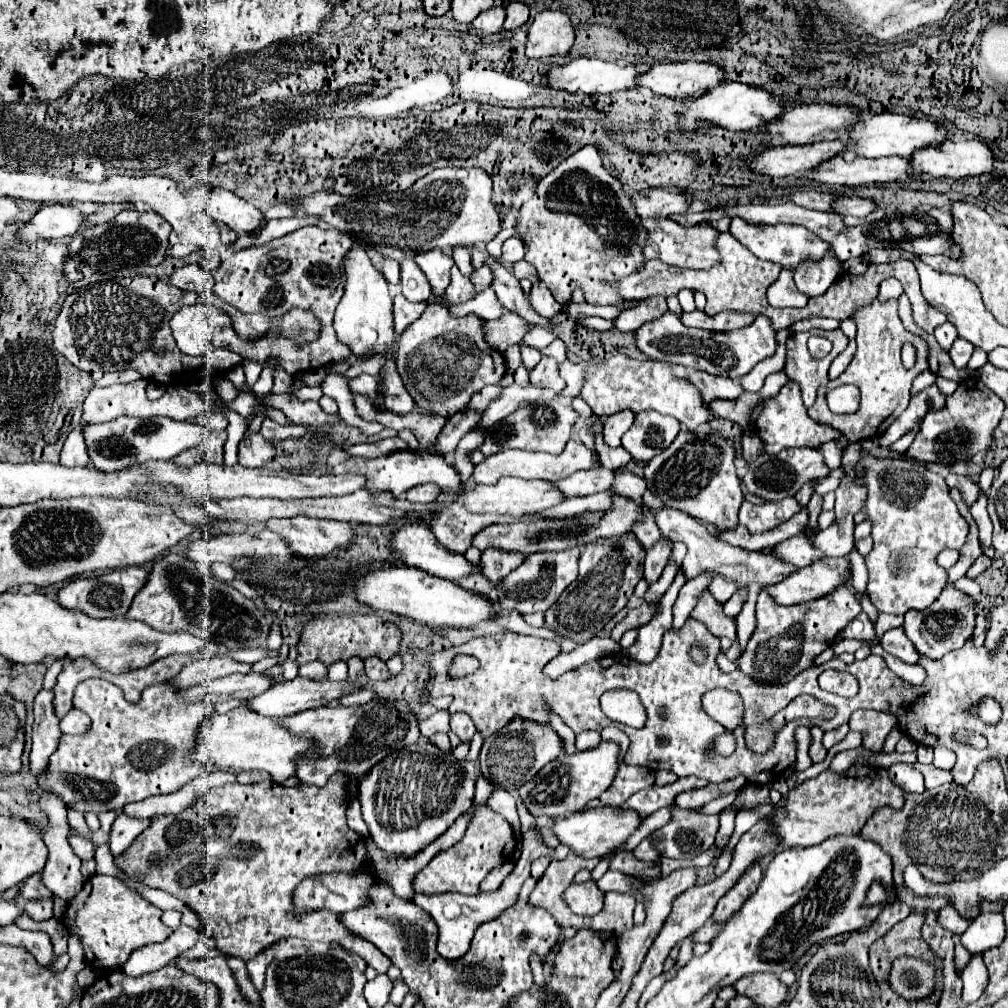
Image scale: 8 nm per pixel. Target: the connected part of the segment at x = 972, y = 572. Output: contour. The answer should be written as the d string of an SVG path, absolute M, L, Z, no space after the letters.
M982 555L979 558L977 558L974 564L970 567L966 576L970 579L975 579L977 576L983 573L988 567L990 567L991 564L991 560L989 560L989 558L987 558L986 556Z

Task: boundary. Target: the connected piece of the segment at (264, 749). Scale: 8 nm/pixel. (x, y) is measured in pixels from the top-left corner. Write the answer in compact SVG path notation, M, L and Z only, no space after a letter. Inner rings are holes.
M245 702L227 714L209 714L197 728L195 748L189 752L189 760L195 764L213 764L221 770L265 770L277 784L293 776L293 760L297 754L311 748L309 740L293 736L289 730L279 726L279 718L265 718L251 712Z

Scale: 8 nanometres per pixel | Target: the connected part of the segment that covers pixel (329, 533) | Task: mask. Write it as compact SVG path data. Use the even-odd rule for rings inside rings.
M309 516L273 518L263 524L249 526L247 534L257 536L263 528L269 528L271 532L279 532L279 536L285 536L293 552L301 556L329 554L337 546L349 544L353 538L353 526L349 522L319 520L319 518L309 518Z

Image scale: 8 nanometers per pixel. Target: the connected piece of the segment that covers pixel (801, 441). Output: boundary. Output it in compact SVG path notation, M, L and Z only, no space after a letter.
M787 382L777 396L763 402L761 414L753 422L753 428L763 442L765 454L777 454L783 448L799 448L799 446L817 448L819 444L825 444L829 440L839 440L839 436L841 436L839 430L831 430L827 426L821 426L807 416L807 410L805 410L803 400L801 400L799 384L795 384L795 382Z

